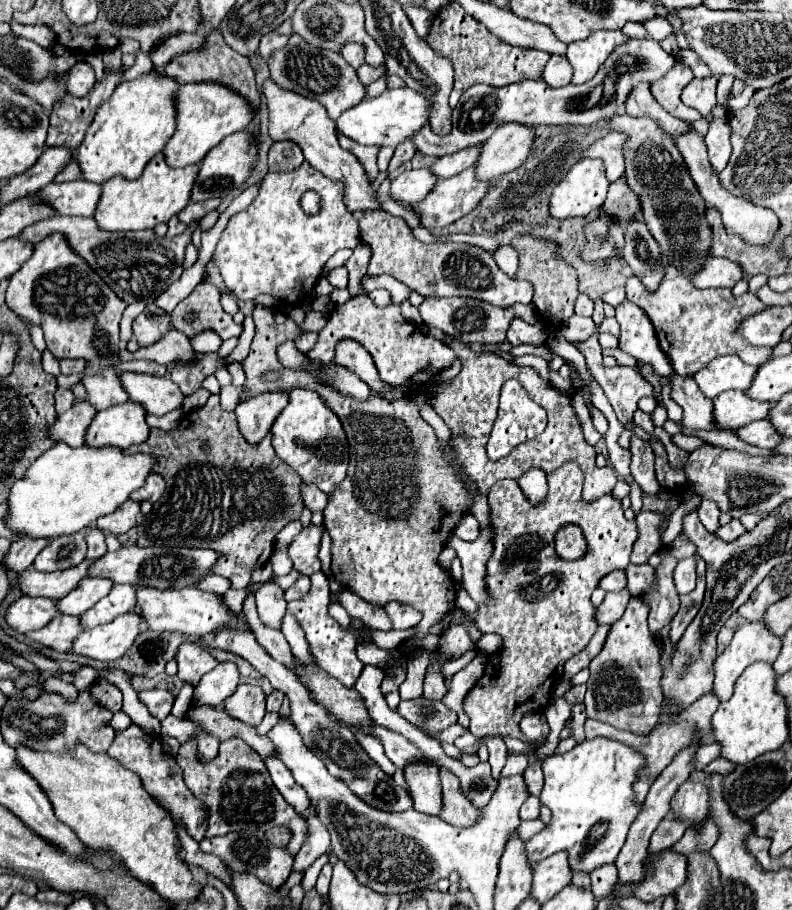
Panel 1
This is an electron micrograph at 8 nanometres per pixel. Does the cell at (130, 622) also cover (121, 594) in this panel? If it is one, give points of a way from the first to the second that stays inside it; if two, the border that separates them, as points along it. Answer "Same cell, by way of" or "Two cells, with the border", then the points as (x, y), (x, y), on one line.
Two cells, with the border (85, 629), (92, 629), (96, 626), (109, 624), (118, 616), (121, 616), (126, 612), (133, 612), (137, 610)

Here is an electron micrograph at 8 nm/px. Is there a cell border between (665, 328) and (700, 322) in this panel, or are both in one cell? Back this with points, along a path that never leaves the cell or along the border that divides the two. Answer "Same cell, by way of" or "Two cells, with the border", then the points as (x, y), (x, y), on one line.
Same cell, by way of (669, 328), (689, 313)

